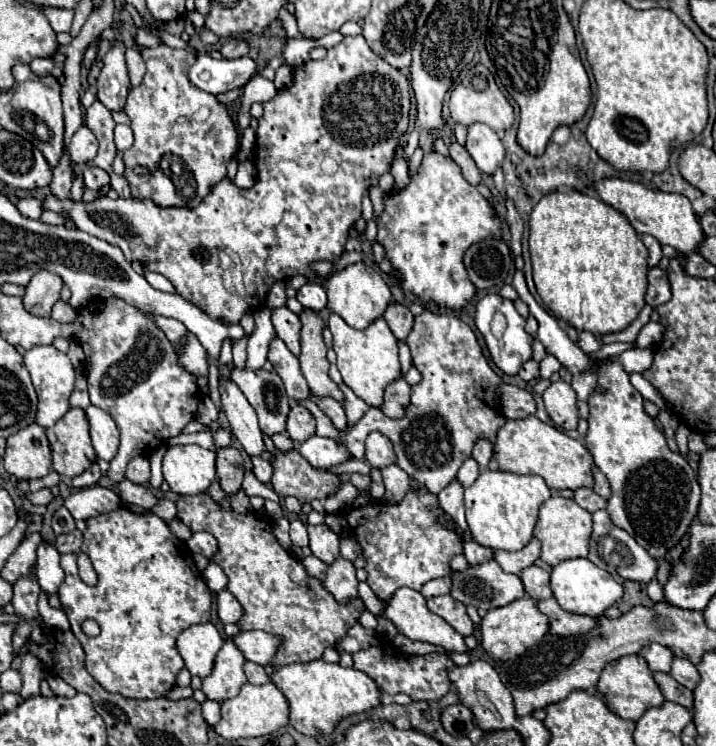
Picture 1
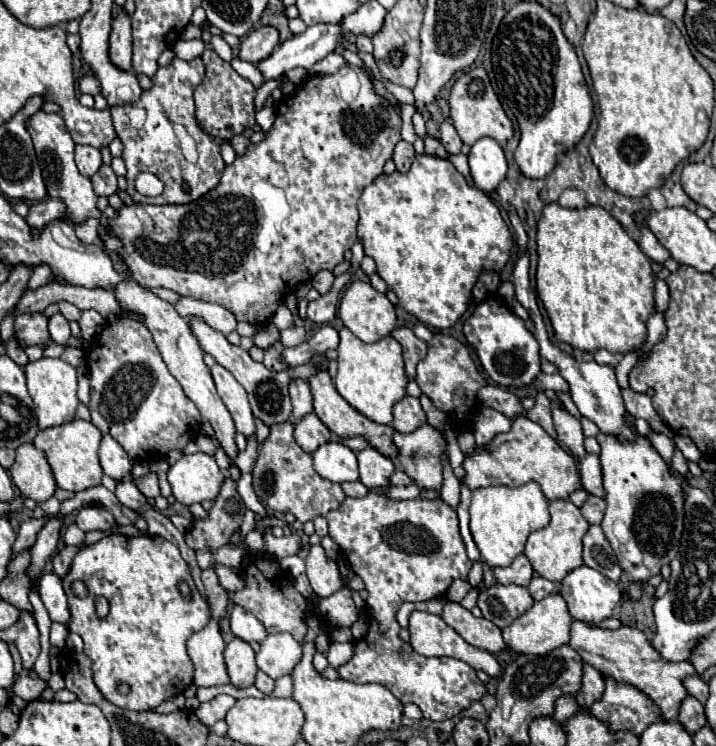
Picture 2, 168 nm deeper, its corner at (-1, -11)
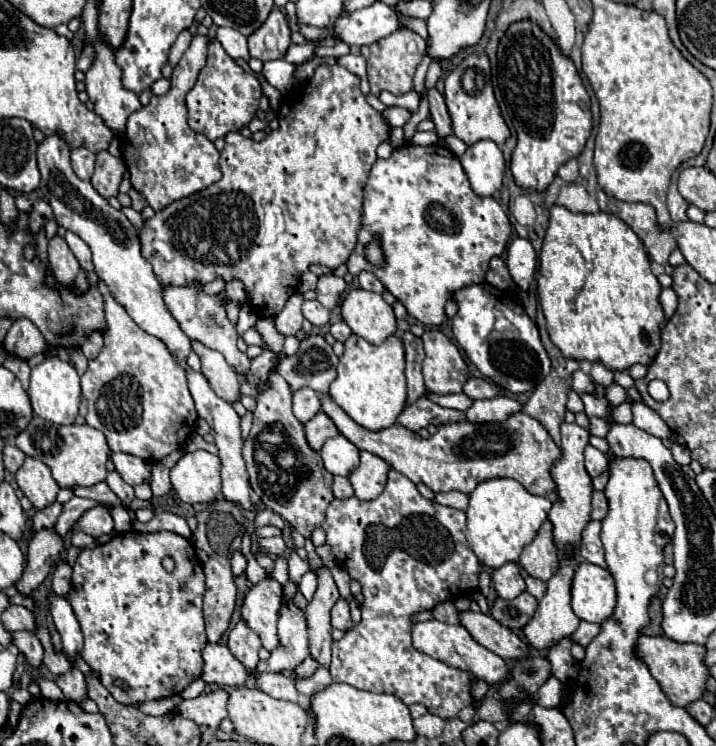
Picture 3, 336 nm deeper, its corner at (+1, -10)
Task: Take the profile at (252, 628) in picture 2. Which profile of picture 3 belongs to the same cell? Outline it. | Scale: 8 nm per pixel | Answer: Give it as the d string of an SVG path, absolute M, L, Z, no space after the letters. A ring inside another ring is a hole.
M264 580L246 594L242 604L242 618L254 632L258 632L268 652L278 648L276 620L280 600L282 600L282 586L276 580Z

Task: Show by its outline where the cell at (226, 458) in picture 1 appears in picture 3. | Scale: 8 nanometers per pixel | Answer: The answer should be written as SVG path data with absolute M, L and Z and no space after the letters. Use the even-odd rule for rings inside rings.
M224 498L212 502L206 512L196 514L198 518L198 530L190 538L194 546L206 550L208 562L204 564L206 574L206 594L204 594L204 620L206 620L206 636L208 642L218 642L222 634L228 630L232 612L236 608L236 584L234 576L230 572L230 558L236 550L240 550L242 536L244 536L244 516L238 506L232 502L226 502Z

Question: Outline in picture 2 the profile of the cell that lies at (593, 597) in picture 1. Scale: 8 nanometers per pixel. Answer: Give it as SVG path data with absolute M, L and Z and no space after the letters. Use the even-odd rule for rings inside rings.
M586 565L570 571L560 581L558 591L564 597L572 619L594 625L612 617L622 601L620 585Z

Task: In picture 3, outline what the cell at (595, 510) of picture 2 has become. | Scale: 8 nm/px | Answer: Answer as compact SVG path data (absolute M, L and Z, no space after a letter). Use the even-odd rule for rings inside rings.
M594 492L594 496L592 496L592 518L604 520L606 512L608 512L608 500L606 500L604 492Z

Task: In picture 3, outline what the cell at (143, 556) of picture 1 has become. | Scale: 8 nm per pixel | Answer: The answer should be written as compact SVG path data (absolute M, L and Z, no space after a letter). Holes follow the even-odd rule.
M122 532L116 534L110 542L96 546L92 550L82 550L76 564L74 564L74 576L72 582L82 586L82 592L72 592L68 594L68 600L76 612L76 618L80 622L82 634L84 634L84 650L82 650L82 658L86 660L86 664L98 674L100 682L108 688L108 692L122 704L136 704L136 702L146 702L146 700L158 700L158 698L168 698L168 696L176 696L180 694L192 680L196 680L202 674L202 646L206 646L206 634L204 634L204 618L202 618L202 596L206 592L206 584L204 584L204 572L202 572L202 562L196 556L194 544L186 538L182 538L180 534L174 532L154 532L154 534L142 534L142 532ZM164 556L172 556L176 562L176 568L172 572L166 572L162 566L162 558ZM122 680L128 690L122 690L120 686L116 686L114 682Z

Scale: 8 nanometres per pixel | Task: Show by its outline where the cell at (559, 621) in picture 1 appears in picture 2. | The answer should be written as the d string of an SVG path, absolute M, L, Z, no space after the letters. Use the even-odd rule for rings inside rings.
M574 621L570 627L568 645L588 665L598 669L602 673L602 677L616 679L616 683L628 683L628 685L636 687L638 691L642 691L644 695L648 695L648 699L652 699L652 703L656 703L656 707L660 707L664 721L676 721L680 703L688 695L686 689L682 687L682 679L696 673L688 661L680 661L680 663L662 661L660 655L650 645L648 637L640 629L626 627L626 625L616 631L610 631L610 629L602 631L600 627L594 627L594 625L588 625L582 621Z

